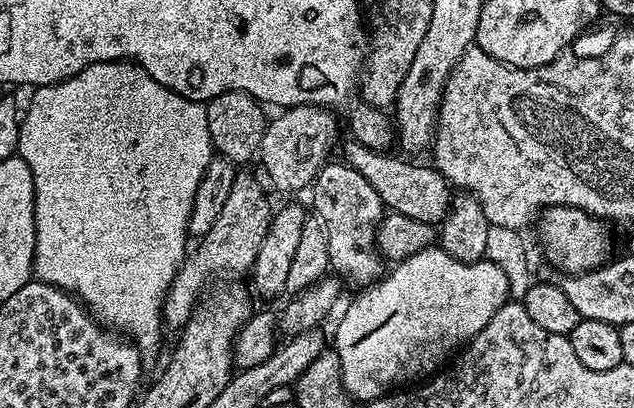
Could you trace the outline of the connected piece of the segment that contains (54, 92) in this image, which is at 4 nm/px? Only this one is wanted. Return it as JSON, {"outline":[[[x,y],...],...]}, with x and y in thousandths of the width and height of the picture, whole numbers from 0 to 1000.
{"outline":[[[172,147],[170,152],[158,152],[139,162],[132,172],[126,172],[126,181],[120,181],[106,196],[96,196],[91,206],[68,206],[55,213],[54,225],[47,235],[47,257],[39,257],[38,282],[33,287],[28,306],[28,368],[27,380],[35,385],[38,397],[44,397],[44,417],[50,417],[50,436],[54,439],[54,551],[57,554],[57,613],[54,615],[54,662],[52,674],[58,684],[68,686],[71,696],[80,696],[90,706],[98,706],[103,716],[112,718],[123,728],[137,755],[142,757],[142,772],[155,787],[156,794],[169,806],[178,809],[181,816],[191,819],[203,828],[219,855],[243,853],[256,833],[256,814],[259,816],[259,787],[256,782],[256,752],[262,738],[265,711],[271,701],[271,691],[278,681],[278,672],[284,662],[289,637],[293,635],[297,615],[297,571],[300,564],[300,527],[303,525],[303,495],[309,485],[309,456],[315,456],[315,436],[322,426],[322,417],[328,417],[328,397],[338,390],[341,375],[338,370],[338,350],[328,328],[328,279],[325,277],[325,255],[311,245],[298,245],[284,230],[273,225],[265,211],[252,211],[252,201],[246,201],[246,191],[240,191],[240,181],[233,181],[219,157],[210,152],[194,152],[189,147]]]}

